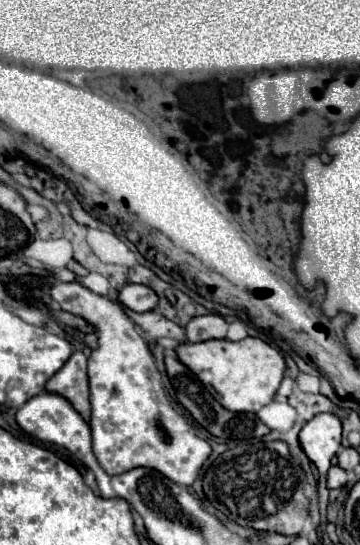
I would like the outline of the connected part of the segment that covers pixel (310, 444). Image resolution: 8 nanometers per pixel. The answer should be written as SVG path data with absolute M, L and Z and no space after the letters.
M324 412L324 414L316 414L312 420L308 420L300 434L300 448L304 450L304 454L314 462L314 466L318 468L318 501L321 513L320 527L324 527L328 520L326 511L329 505L329 490L326 486L326 472L330 468L330 460L332 456L338 452L340 448L340 438L342 438L342 424L338 420L338 416Z

